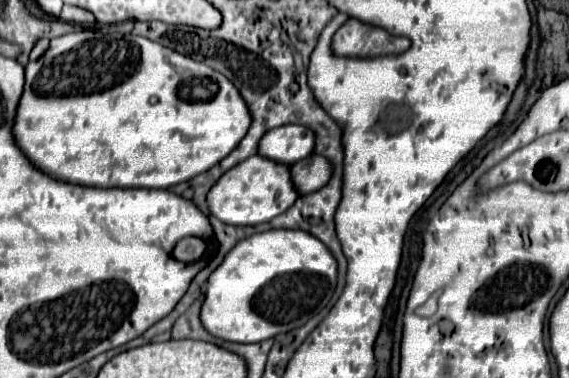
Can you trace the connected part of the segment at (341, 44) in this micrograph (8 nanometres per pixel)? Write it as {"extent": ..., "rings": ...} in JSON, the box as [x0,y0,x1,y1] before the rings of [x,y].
{"extent":[331,18,409,58],"rings":[[[351,18],[335,32],[331,50],[335,56],[343,58],[375,58],[403,54],[409,44],[409,38],[391,36],[383,28],[369,26]]]}

